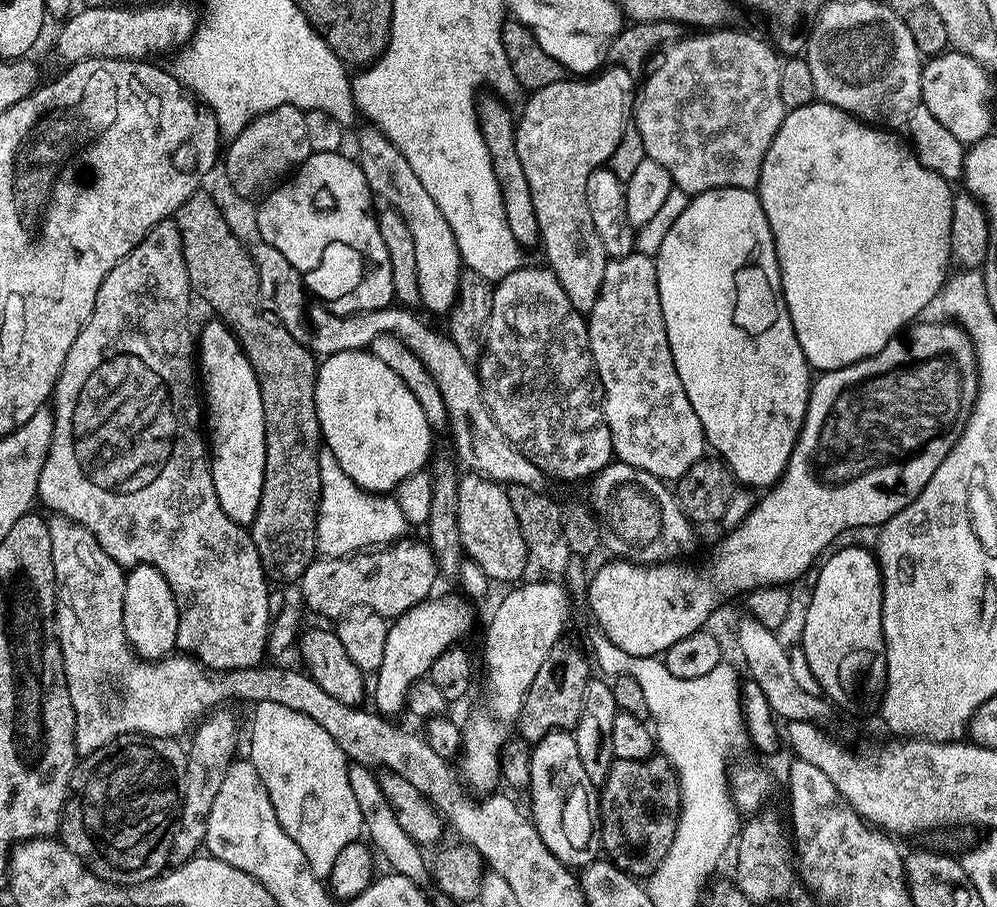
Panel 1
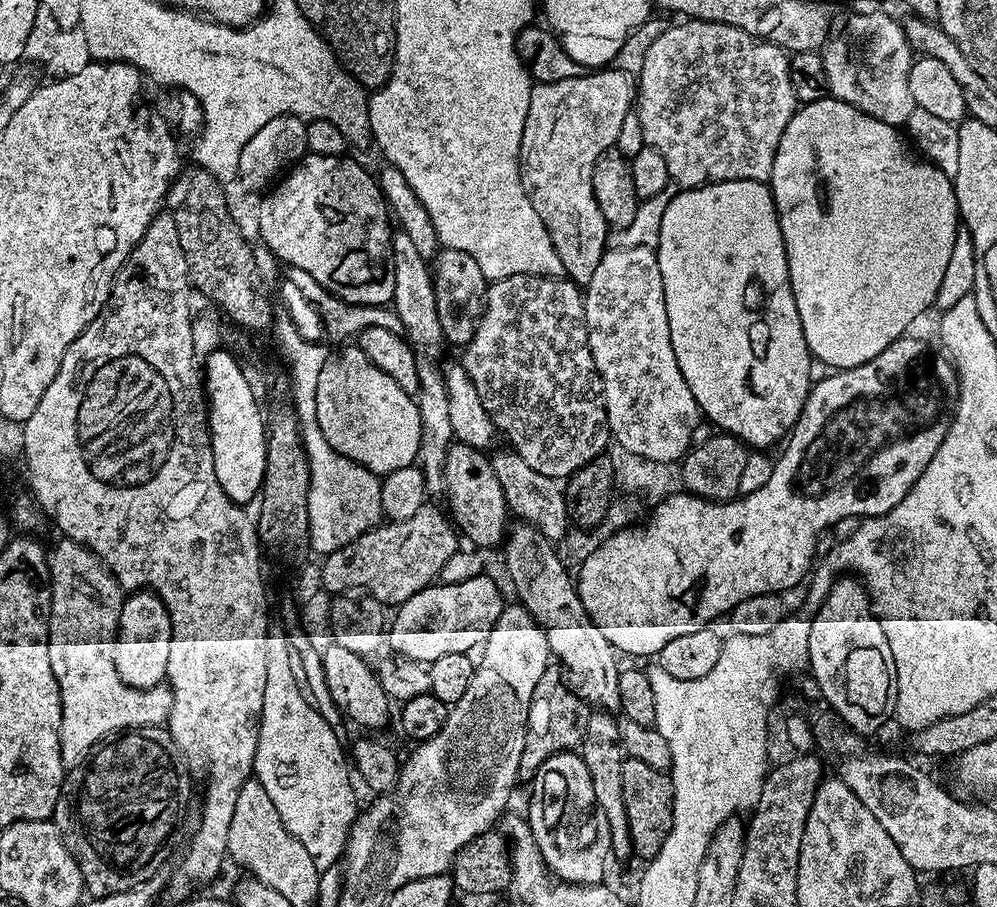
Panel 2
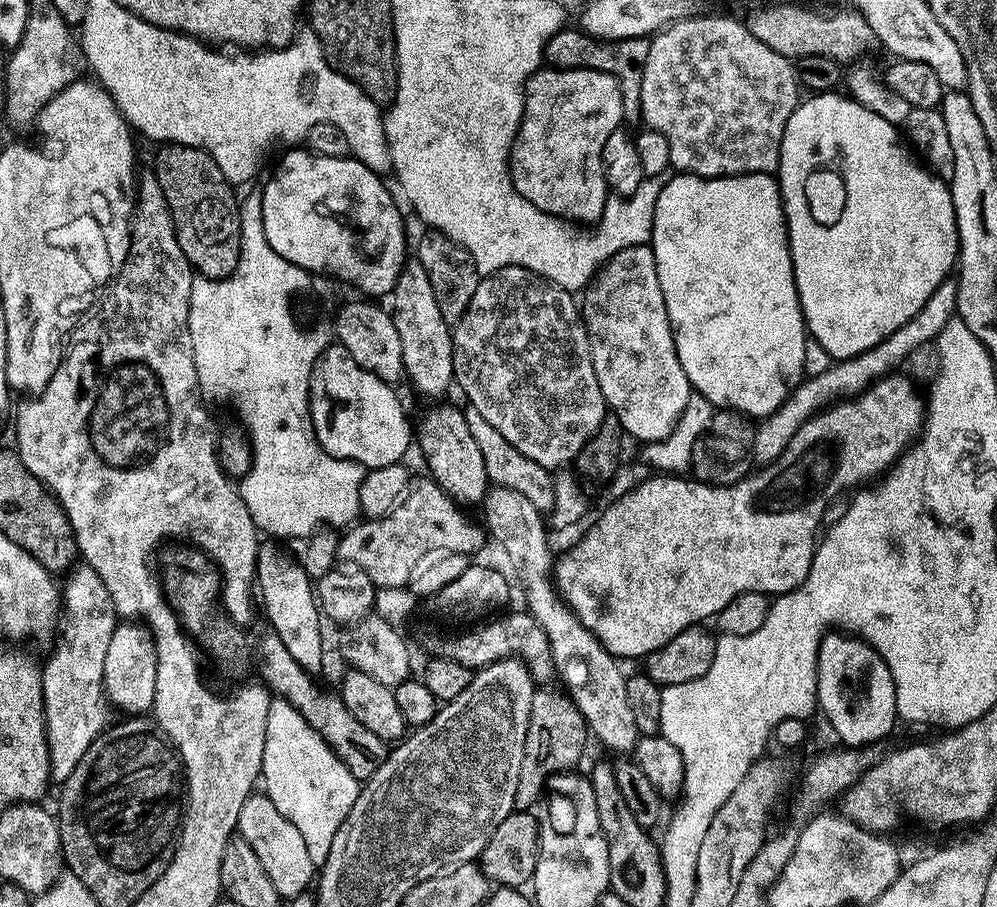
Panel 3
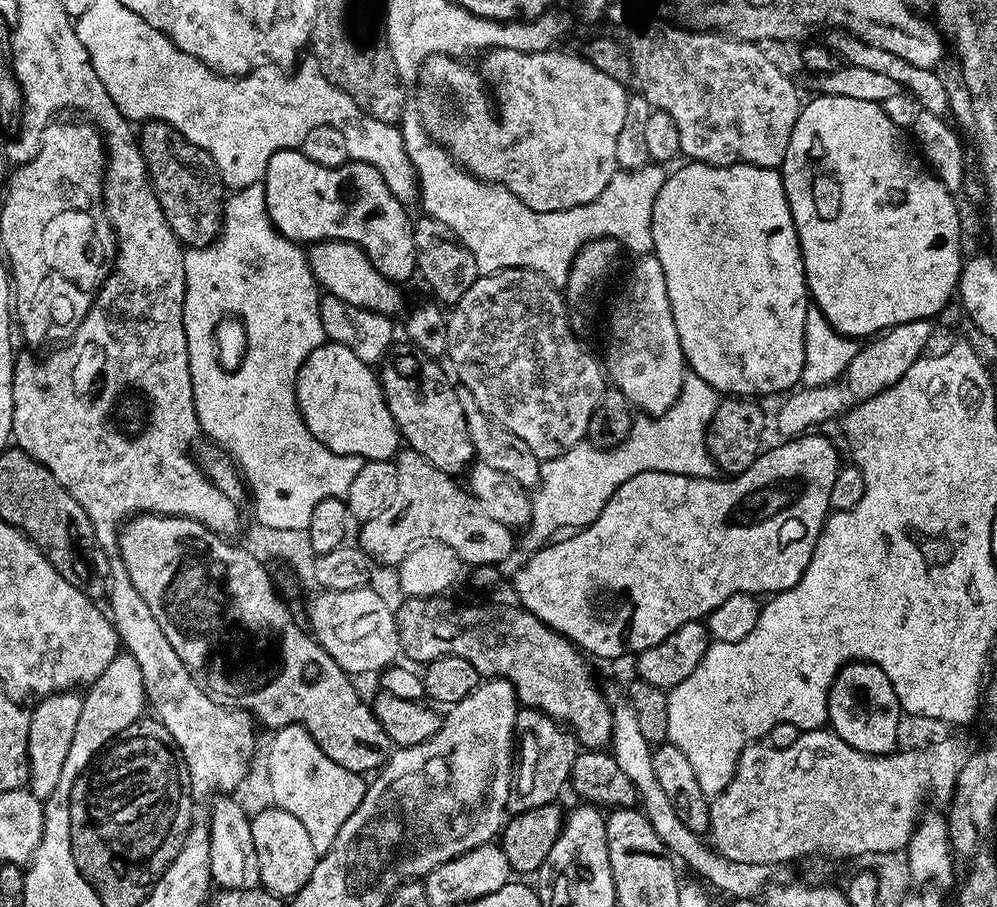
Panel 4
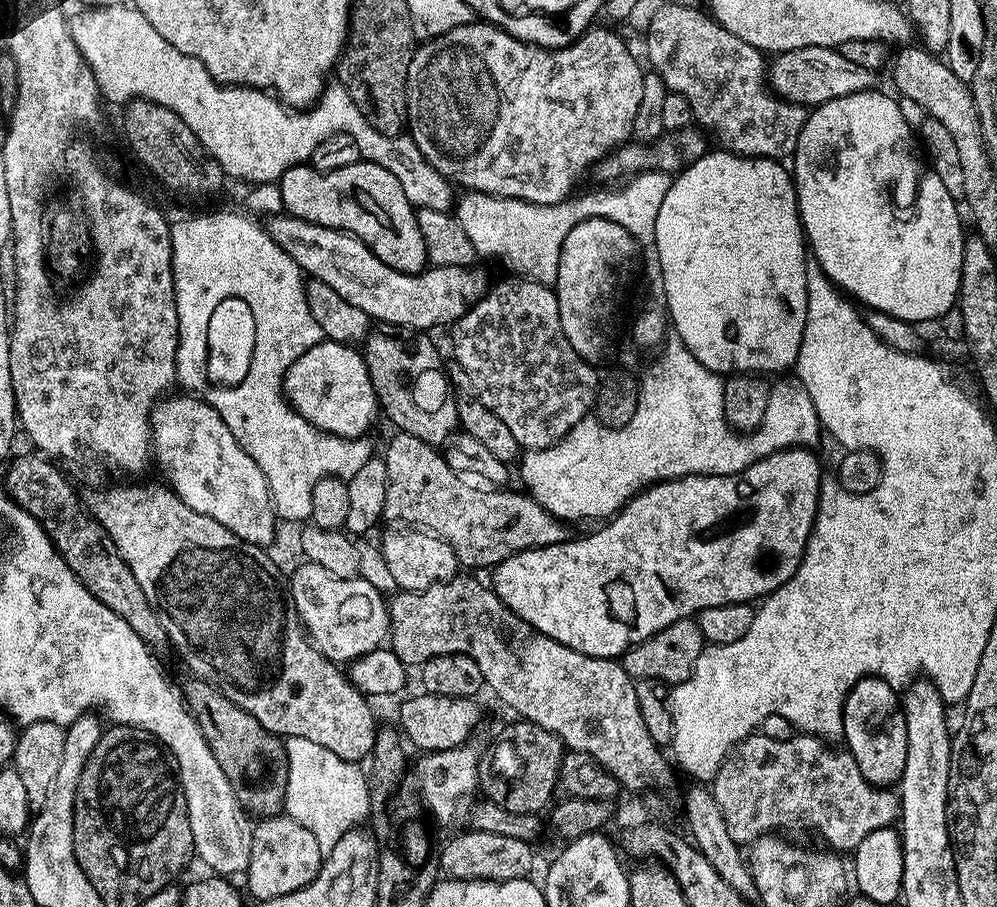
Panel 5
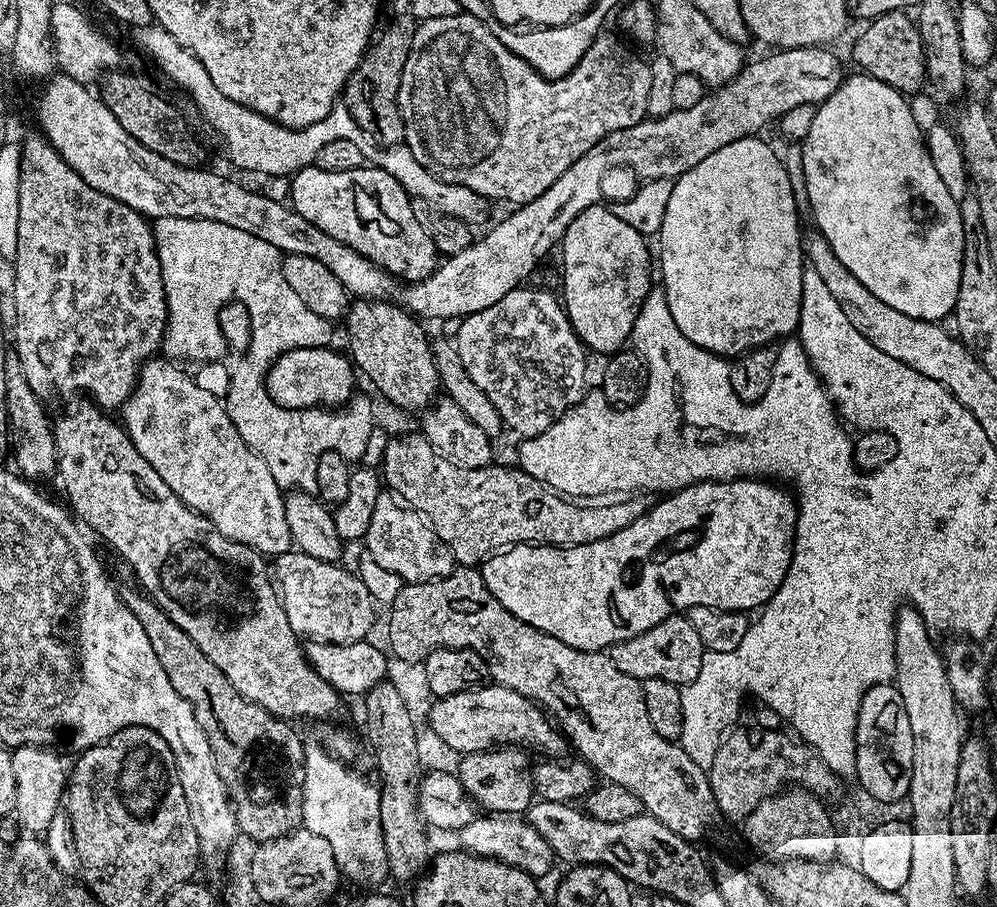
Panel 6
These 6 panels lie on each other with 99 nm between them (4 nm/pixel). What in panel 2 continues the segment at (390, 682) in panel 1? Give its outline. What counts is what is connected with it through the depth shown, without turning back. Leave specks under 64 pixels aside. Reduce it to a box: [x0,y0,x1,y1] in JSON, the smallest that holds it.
[386,573,506,665]

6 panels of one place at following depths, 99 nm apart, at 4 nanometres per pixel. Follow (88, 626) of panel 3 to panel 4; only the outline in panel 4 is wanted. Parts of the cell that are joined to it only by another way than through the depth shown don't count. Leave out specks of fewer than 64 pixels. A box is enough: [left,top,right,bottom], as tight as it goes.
[27,691,82,802]

